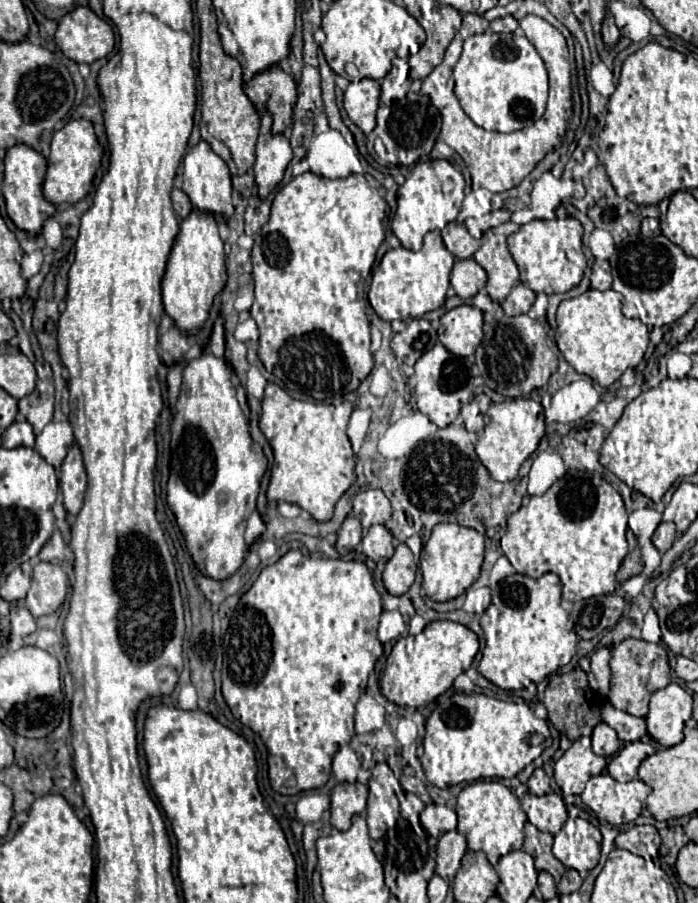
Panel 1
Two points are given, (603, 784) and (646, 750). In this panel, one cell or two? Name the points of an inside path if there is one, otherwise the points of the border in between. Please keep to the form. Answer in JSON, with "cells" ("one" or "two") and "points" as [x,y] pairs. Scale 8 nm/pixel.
{"cells":"two","points":[[606,771],[613,778],[615,778],[615,780],[618,780],[622,783],[638,779]]}

